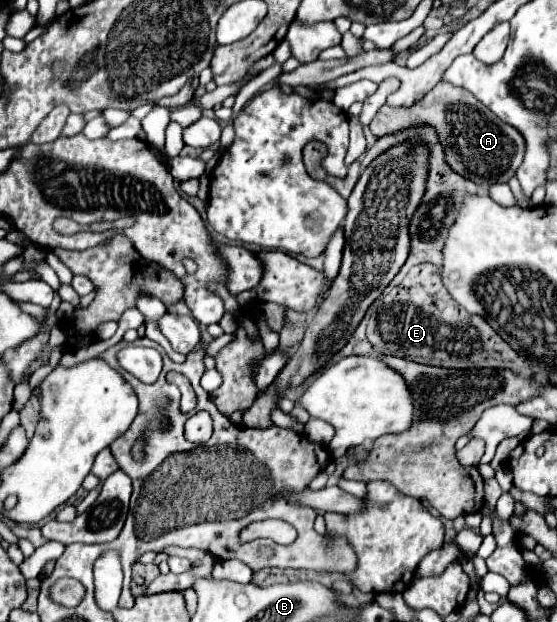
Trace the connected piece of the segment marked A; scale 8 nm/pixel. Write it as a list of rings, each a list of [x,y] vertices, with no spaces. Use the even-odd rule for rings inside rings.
[[[438,83],[412,107],[382,105],[372,119],[370,129],[376,137],[382,137],[408,125],[434,125],[446,147],[448,165],[462,177],[484,187],[492,183],[506,183],[516,173],[524,157],[524,139],[520,139],[520,133],[510,125],[500,123],[500,119],[472,93],[450,83]]]

